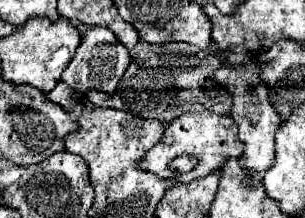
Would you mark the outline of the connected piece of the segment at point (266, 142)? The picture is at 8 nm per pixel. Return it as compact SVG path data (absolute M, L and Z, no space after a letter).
M251 54L243 68L219 68L215 72L215 80L219 80L233 96L233 110L231 116L239 126L239 140L243 142L245 150L241 156L241 164L257 174L267 172L275 162L275 132L281 126L281 116L275 112L269 90L259 80L259 68L255 66L255 56Z

